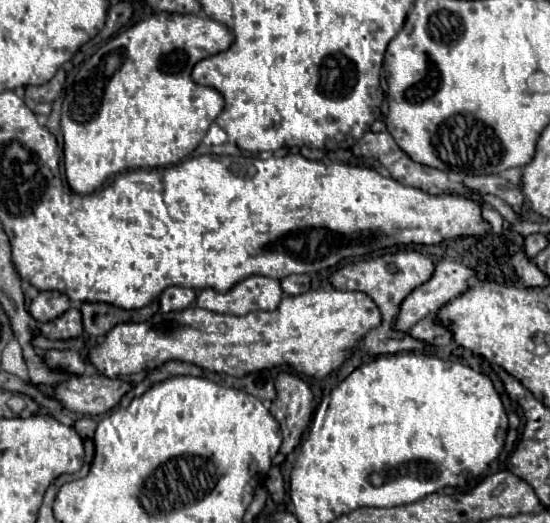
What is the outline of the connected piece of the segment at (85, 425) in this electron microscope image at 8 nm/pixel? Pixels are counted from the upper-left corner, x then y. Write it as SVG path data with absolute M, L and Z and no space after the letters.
M89 417L77 419L77 421L73 423L73 429L75 429L75 431L81 435L81 437L93 437L95 427L97 427L97 423L95 423L93 419L89 419Z

